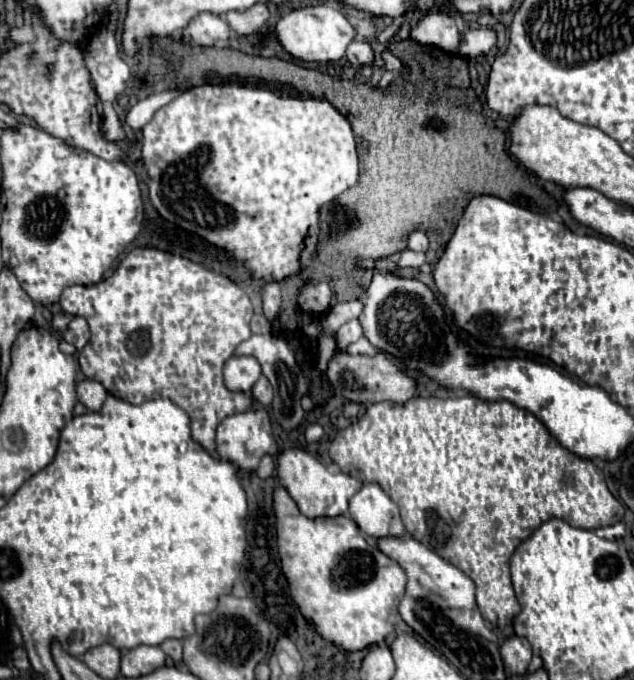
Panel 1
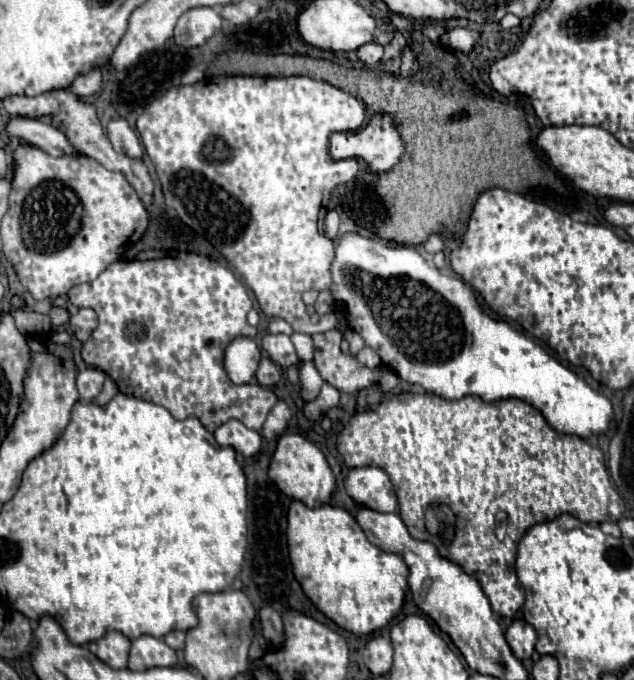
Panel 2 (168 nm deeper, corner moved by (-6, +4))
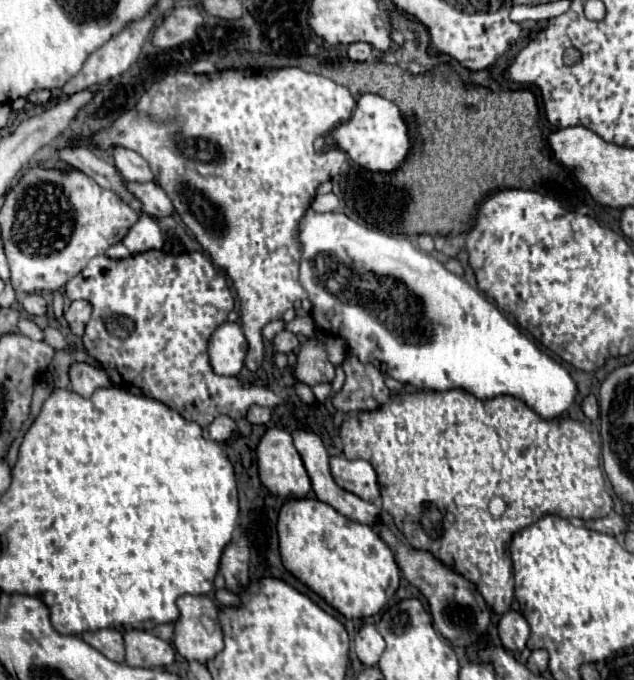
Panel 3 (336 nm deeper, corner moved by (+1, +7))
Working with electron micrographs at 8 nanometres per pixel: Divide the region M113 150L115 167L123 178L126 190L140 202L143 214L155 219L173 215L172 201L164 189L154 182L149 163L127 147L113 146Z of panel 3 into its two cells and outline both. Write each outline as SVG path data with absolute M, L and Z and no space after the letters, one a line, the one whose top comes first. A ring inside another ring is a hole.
M113 146L114 162L123 180L134 182L153 182L154 174L149 163L136 151L124 146Z
M123 180L126 190L128 190L136 200L140 202L143 214L148 216L161 218L164 216L173 215L172 201L160 188L160 185L153 182L134 182Z

